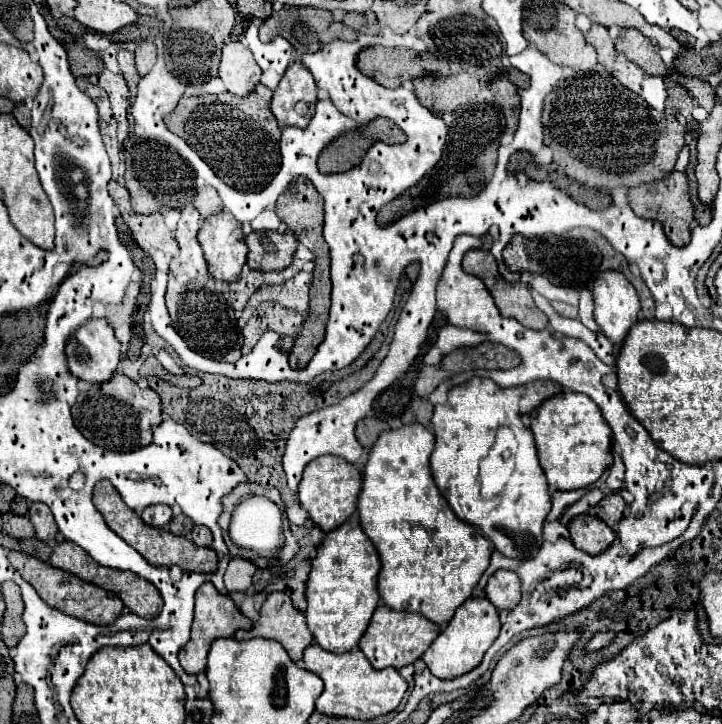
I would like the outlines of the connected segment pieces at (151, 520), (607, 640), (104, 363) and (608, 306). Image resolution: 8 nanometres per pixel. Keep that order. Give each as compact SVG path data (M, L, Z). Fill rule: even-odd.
M150 505L150 507L144 509L142 519L144 519L148 525L152 525L152 527L164 527L164 525L168 525L170 519L172 519L172 509L170 509L168 505L156 505L156 507Z
M600 631L600 633L596 633L596 635L588 641L588 645L586 645L584 649L586 649L588 653L592 653L592 651L598 651L598 649L608 647L612 641L614 641L614 631Z
M90 319L70 337L66 345L66 357L68 369L70 373L74 373L74 377L88 383L106 383L116 373L116 367L120 363L120 343L106 319Z
M604 271L594 283L594 319L610 343L620 345L638 321L640 301L632 283L616 271Z

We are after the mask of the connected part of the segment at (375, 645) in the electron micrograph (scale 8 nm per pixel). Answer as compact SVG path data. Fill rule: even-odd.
M380 605L374 611L372 621L370 621L366 633L362 635L358 647L368 657L368 661L372 663L374 669L386 669L386 667L400 669L400 667L414 663L416 659L420 659L424 655L424 651L432 645L432 641L438 637L438 633L440 633L440 625L428 621L420 613L392 611L390 607Z

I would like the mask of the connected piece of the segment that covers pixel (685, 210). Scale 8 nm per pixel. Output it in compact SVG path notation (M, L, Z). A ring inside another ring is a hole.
M672 171L670 175L666 175L664 179L656 181L656 183L646 183L642 187L630 189L628 193L628 203L632 207L632 211L642 217L642 219L654 219L660 221L666 237L670 239L672 245L688 245L690 241L690 225L694 221L694 207L690 203L690 195L688 195L688 179L684 173L680 171Z

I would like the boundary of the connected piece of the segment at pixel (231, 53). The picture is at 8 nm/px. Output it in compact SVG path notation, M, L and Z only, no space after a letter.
M242 43L224 45L220 61L220 79L232 95L244 97L252 93L252 89L260 83L260 75L262 69L254 61L250 49L246 49Z

